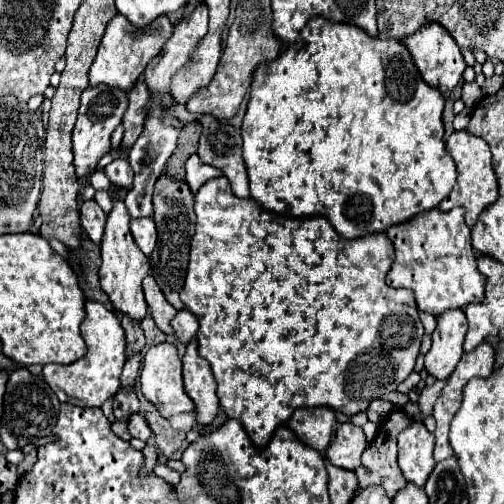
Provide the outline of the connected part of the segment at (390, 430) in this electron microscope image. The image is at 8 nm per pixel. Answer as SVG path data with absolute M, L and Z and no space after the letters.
M394 410L388 414L376 438L362 454L362 466L356 470L360 488L382 486L388 498L394 498L396 492L406 486L406 478L396 464L396 438L400 430L404 430L412 422L414 420L404 410Z

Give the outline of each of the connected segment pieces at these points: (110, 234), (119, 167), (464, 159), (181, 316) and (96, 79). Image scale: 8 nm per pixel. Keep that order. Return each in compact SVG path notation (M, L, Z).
M114 200L114 208L108 216L106 222L106 232L100 244L100 254L102 254L102 266L100 266L100 286L108 294L112 308L116 312L122 312L124 316L132 318L134 322L142 322L142 318L148 314L148 304L144 300L142 292L142 280L146 278L150 270L150 260L148 256L138 250L136 242L132 240L130 234L130 216L126 212L126 206L122 200Z
M116 158L112 164L108 164L104 168L104 174L112 180L112 184L116 184L124 190L130 190L132 180L134 180L134 172L132 172L128 160L124 160L124 158Z
M460 130L460 132L452 132L450 138L446 140L446 150L450 152L454 164L456 164L456 170L458 170L458 180L456 180L456 186L454 190L450 192L448 198L444 198L440 202L440 210L442 212L448 212L456 206L462 206L466 210L464 218L466 218L466 224L472 228L478 220L478 216L498 198L498 182L496 182L496 174L492 170L492 154L490 154L490 148L488 144L466 132L466 130Z
M182 310L176 314L176 318L170 322L172 328L174 328L174 334L178 338L178 342L182 344L188 344L196 338L196 332L198 332L198 318L188 312L188 310Z
M116 14L108 22L108 28L106 28L104 38L100 42L98 54L96 54L94 64L90 68L90 86L106 84L106 86L120 88L120 90L126 90L126 92L132 90L132 86L142 76L142 72L148 66L148 62L154 56L160 54L162 46L170 38L170 34L172 34L172 24L170 24L168 16L158 16L150 26L138 30L122 14Z

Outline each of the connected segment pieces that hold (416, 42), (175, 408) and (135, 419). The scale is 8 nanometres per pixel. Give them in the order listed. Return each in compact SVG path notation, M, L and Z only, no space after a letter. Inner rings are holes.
M430 22L426 26L422 26L422 30L408 34L406 38L400 38L400 42L404 42L406 50L410 50L410 56L414 58L414 64L420 70L420 74L428 86L452 90L460 82L462 72L466 68L466 62L460 54L458 44L454 44L454 38L440 24Z
M172 342L156 344L144 354L142 370L140 370L140 386L142 386L142 394L146 396L146 400L150 400L164 418L170 418L170 416L180 414L180 412L192 412L194 410L192 400L184 392L182 362L180 362L176 346Z
M136 412L136 414L130 416L130 420L128 420L128 430L130 430L132 436L136 436L136 438L140 438L140 440L148 440L150 434L152 434L148 422L144 420L144 416L142 416L140 412Z

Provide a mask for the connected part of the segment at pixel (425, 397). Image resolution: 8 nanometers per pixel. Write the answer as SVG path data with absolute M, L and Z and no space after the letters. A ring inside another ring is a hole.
M436 380L432 386L426 386L426 388L420 392L418 406L420 406L420 412L422 412L422 420L428 418L428 416L432 414L432 410L434 410L434 402L436 402L436 398L440 396L442 388L444 388L444 382Z

